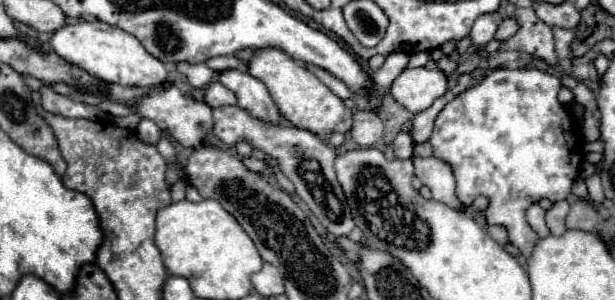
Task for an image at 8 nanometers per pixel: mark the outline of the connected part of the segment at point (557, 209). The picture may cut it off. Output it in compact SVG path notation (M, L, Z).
M556 202L552 206L552 210L546 212L546 224L548 224L548 228L550 228L552 234L560 236L560 234L564 234L568 230L566 224L564 224L564 220L568 216L568 210L570 210L568 202Z

